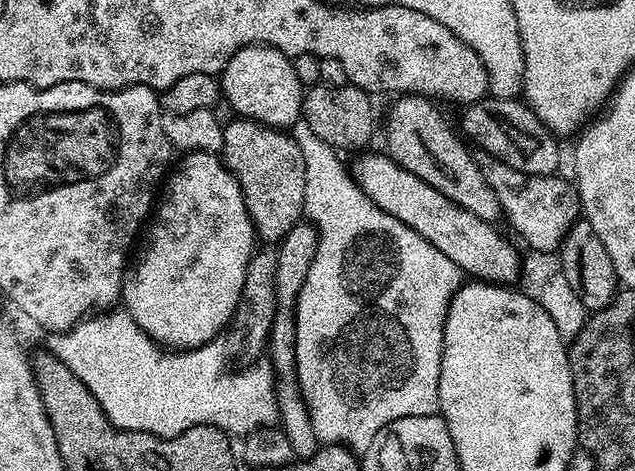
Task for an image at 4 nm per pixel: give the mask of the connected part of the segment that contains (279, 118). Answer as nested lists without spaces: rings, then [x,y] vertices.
[[[247,46],[238,52],[226,64],[226,68],[219,75],[220,88],[223,101],[241,118],[249,118],[255,122],[261,122],[264,126],[288,128],[292,121],[299,119],[304,104],[305,87],[301,86],[298,76],[294,76],[292,59],[273,46]]]

